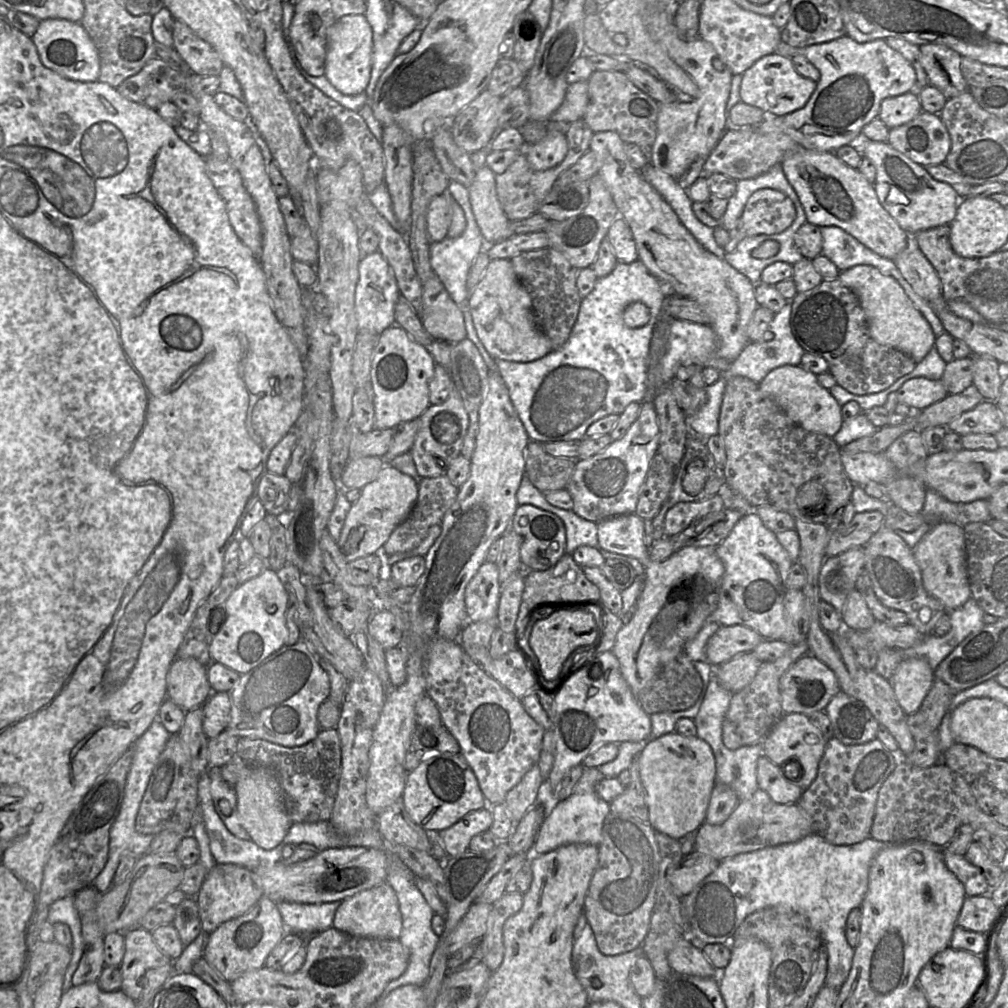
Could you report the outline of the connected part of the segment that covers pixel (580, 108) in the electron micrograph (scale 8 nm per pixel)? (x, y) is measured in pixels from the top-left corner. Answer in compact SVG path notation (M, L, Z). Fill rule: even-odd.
M579 81L568 84L564 100L547 121L566 123L582 119L588 104L588 82Z

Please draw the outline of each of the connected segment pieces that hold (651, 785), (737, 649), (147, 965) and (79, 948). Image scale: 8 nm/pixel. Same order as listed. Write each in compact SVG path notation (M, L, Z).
M674 731L654 740L647 740L637 757L652 828L674 839L682 839L687 834L696 832L705 822L711 792L716 784L716 763L710 745L697 735L685 736Z
M720 626L707 641L706 659L717 667L737 655L751 652L762 640L760 634L747 626Z
M141 927L128 930L125 935L125 954L120 965L121 990L137 1001L144 988L146 972L173 961L156 945L150 931Z
M66 896L56 900L48 908L47 920L54 924L62 922L69 926L72 934L72 955L71 961L64 972L63 992L69 990L72 984L72 977L78 968L84 951L84 941L81 932L81 920L74 906L74 896Z

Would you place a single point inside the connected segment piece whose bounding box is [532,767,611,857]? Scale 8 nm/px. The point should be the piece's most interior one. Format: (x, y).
(579, 818)

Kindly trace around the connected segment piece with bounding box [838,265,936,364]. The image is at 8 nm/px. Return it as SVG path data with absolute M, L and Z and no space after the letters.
M857 265L841 271L838 279L858 296L869 334L875 342L904 352L916 364L924 359L935 345L936 336L928 321L894 278L882 274L876 267Z

